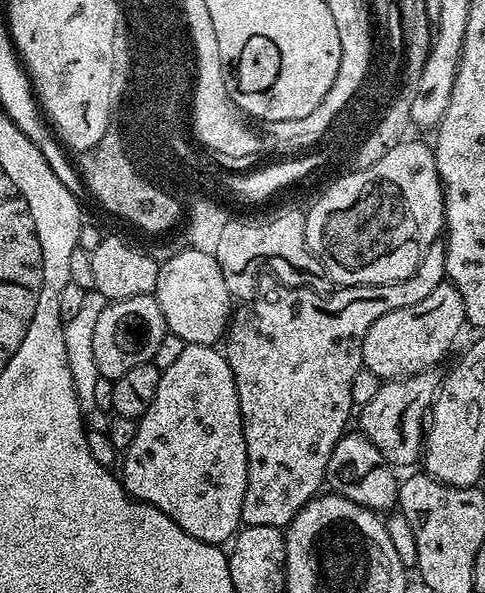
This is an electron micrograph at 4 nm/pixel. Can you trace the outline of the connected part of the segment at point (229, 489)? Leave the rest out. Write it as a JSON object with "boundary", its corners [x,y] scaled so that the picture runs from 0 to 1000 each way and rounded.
{"boundary":[[[381,580],[373,597],[365,602],[365,610],[346,622],[330,626],[328,642],[324,644],[324,664],[315,664],[315,685],[299,691],[299,698],[289,702],[282,710],[282,732],[274,732],[274,752],[266,752],[252,764],[249,808],[256,823],[268,836],[280,843],[295,845],[297,850],[311,850],[324,860],[332,860],[357,880],[381,894],[398,907],[406,907],[425,917],[466,919],[493,897],[497,890],[497,853],[505,840],[509,825],[509,754],[505,752],[505,732],[501,730],[501,707],[493,690],[493,673],[489,671],[489,651],[480,637],[480,624],[472,624],[472,610],[466,599],[449,585],[433,580]]]}

